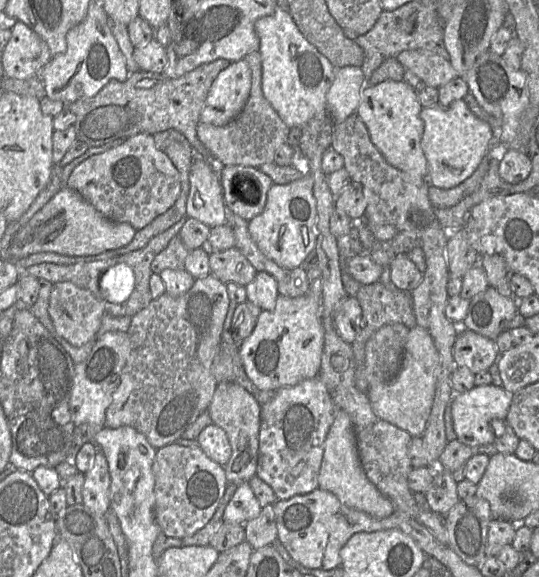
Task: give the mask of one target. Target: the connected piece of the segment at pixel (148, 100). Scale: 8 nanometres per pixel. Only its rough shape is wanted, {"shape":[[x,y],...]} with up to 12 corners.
{"shape":[[217,59],[176,79],[111,79],[66,104],[92,148],[176,129],[212,160],[197,126]]}

